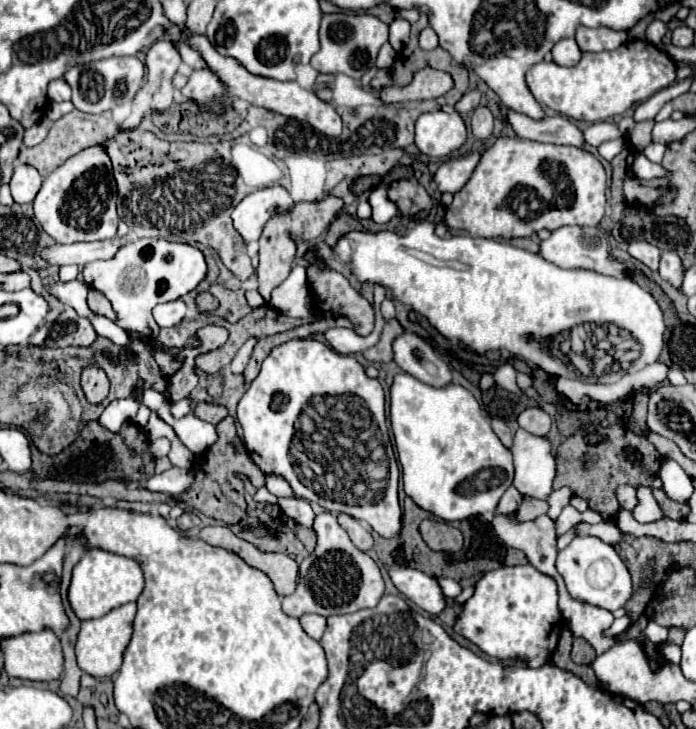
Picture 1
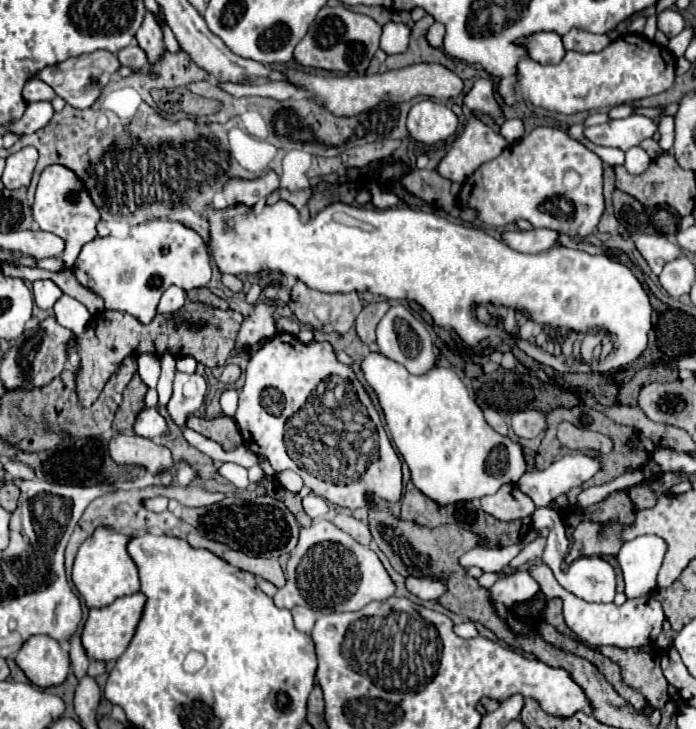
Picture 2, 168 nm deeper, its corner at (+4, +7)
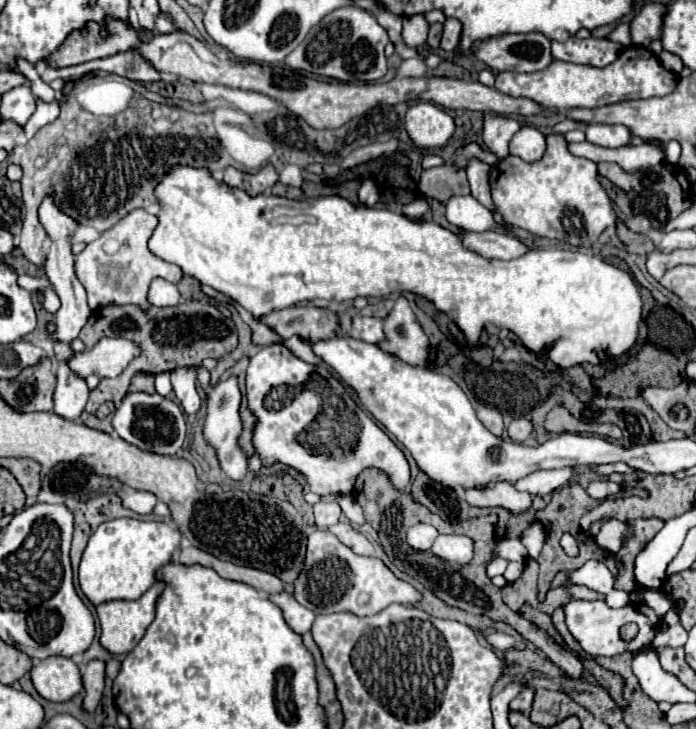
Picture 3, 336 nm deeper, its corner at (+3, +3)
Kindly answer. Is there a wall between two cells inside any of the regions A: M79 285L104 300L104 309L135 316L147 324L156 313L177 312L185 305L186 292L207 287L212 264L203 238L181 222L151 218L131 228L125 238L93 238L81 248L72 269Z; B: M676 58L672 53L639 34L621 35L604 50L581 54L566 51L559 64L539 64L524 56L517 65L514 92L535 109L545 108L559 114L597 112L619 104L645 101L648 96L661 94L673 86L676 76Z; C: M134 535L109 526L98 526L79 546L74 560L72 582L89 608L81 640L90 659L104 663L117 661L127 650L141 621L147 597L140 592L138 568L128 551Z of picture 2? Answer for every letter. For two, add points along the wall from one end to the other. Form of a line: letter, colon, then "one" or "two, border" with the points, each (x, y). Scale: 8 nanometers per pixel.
A: two, border (185, 293), (177, 285), (171, 284), (160, 296), (156, 307), (158, 312)
B: one
C: two, border (139, 592), (121, 595), (106, 605), (89, 609)

